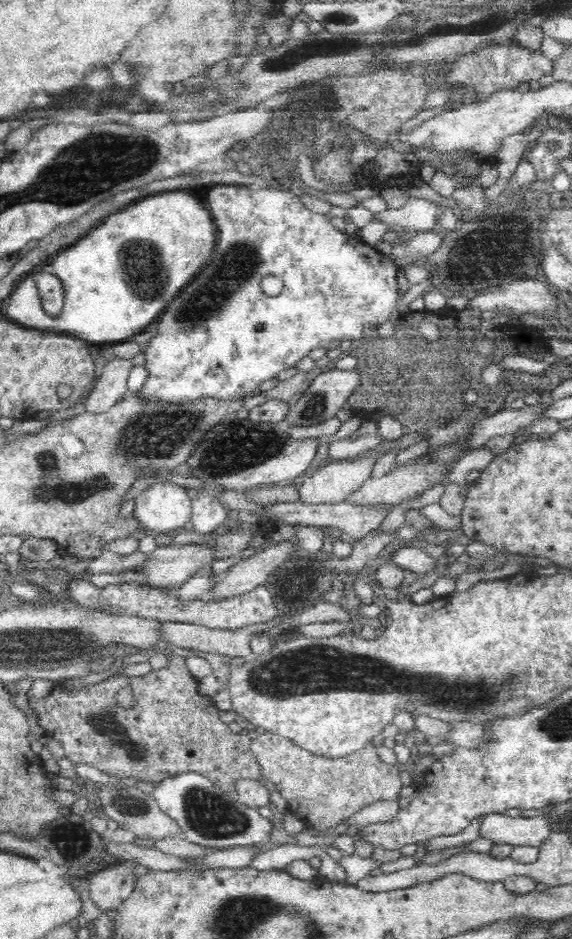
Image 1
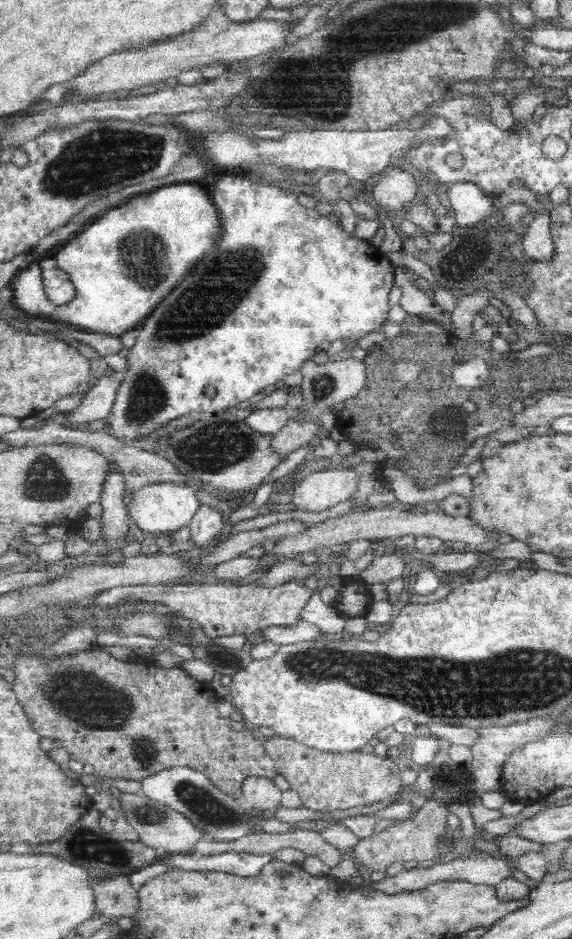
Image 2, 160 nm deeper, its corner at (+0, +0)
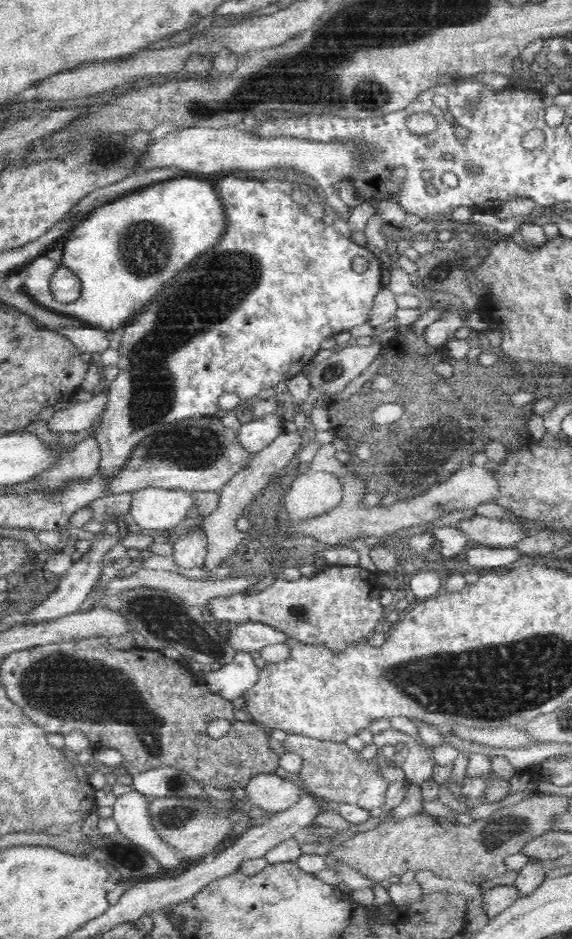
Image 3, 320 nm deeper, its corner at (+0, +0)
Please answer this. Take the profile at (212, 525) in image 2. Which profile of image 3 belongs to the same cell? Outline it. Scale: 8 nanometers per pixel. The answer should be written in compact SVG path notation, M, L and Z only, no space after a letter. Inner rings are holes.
M203 528L188 530L173 546L173 557L178 567L204 567L209 541Z

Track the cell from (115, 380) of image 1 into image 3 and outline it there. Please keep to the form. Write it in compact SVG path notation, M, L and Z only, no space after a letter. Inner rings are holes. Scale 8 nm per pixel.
M95 390L92 399L87 402L68 402L60 406L53 414L53 419L47 424L50 433L53 434L56 431L80 432L94 427L104 412L108 399L108 391Z

